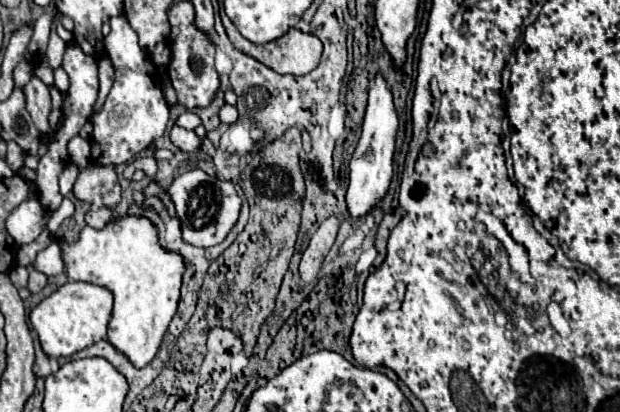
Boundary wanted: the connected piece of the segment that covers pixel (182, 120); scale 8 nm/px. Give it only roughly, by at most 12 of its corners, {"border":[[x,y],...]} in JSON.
{"border":[[192,111],[176,119],[178,127],[196,129],[202,123],[200,117]]}

